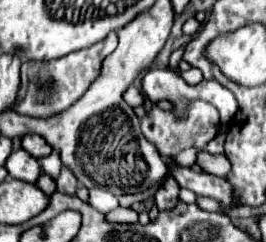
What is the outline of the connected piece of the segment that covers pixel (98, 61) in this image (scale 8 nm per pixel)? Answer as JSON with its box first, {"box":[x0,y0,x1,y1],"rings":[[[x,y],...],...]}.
{"box":[16,31,116,117],"rings":[[[112,31],[102,43],[88,47],[86,51],[74,51],[74,55],[66,55],[66,59],[58,59],[58,63],[46,63],[46,67],[38,67],[38,63],[22,63],[22,91],[18,91],[16,107],[20,107],[22,115],[50,117],[72,103],[76,103],[90,83],[100,75],[102,61],[116,49],[116,33]]]}

